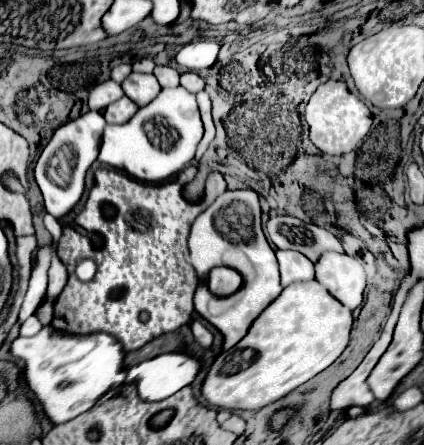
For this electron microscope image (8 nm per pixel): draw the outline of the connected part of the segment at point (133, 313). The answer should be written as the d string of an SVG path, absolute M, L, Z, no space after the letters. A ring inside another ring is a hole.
M188 166L174 180L168 180L164 184L146 184L128 178L128 174L118 172L114 168L94 170L94 186L88 194L84 210L76 214L72 224L62 226L62 236L56 244L58 258L68 270L68 284L54 302L54 318L50 322L54 330L66 334L80 334L80 336L106 332L114 336L126 352L130 352L142 348L146 342L154 340L156 336L172 332L192 320L194 314L192 298L200 280L196 276L196 270L188 262L186 238L194 218L200 212L204 212L220 194L226 192L224 176L220 172L210 172L206 178L204 196L188 200L182 196L182 190L188 182L194 180L194 176L196 176L196 166ZM74 226L84 228L84 232L76 232ZM84 258L94 260L98 266L96 276L88 282L78 280L74 274L76 264Z

